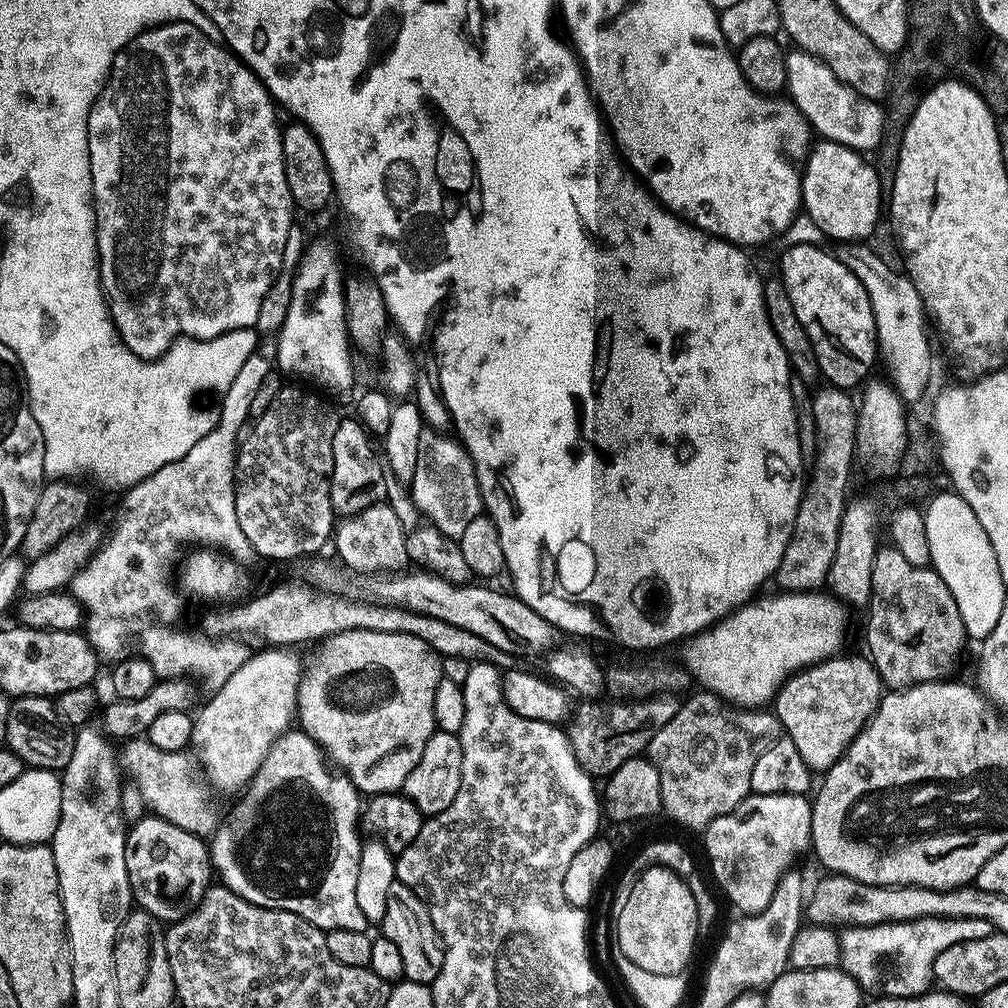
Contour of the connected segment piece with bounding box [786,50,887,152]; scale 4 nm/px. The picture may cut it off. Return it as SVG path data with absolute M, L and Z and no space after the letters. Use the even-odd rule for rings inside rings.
M792 50L787 53L787 95L808 117L812 130L821 138L859 152L875 151L883 141L887 119L879 101L866 99L809 52Z

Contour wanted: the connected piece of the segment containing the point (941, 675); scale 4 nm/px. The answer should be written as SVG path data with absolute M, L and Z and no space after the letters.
M880 546L876 549L872 567L872 598L866 605L868 611L868 649L873 666L878 670L881 681L889 689L903 690L914 684L926 684L930 680L944 680L956 668L964 652L964 642L969 639L964 628L962 615L954 595L939 574L931 566L910 566L897 548Z

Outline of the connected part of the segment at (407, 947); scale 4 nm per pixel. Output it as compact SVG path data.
M397 882L386 890L382 935L390 938L390 942L394 942L394 946L398 946L398 951L402 954L403 979L431 986L444 961L444 945L440 943L428 907L418 898L418 894L414 894L414 890L410 890L410 886Z

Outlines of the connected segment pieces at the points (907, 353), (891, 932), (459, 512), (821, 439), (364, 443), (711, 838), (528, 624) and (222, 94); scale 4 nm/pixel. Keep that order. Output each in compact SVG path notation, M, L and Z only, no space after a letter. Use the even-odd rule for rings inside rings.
M840 242L835 245L834 254L862 282L868 291L870 306L874 310L878 356L888 367L887 379L900 399L905 402L920 400L928 388L932 376L932 348L924 333L926 313L920 303L918 290L908 281L903 271L891 268L878 253L864 242Z
M923 916L920 920L901 920L891 924L870 924L864 928L848 926L839 933L840 964L843 971L853 976L861 989L868 994L880 996L921 996L933 987L934 962L946 946L964 944L967 940L977 940L991 936L994 929L990 922L978 918L962 918L961 920L947 920L938 916Z
M428 426L423 427L419 436L416 471L408 488L417 511L422 516L424 514L423 517L429 524L443 536L459 539L463 531L466 530L467 523L472 522L474 518L483 513L483 500L477 482L476 468L473 466L468 452L458 440L438 434L435 429Z
M826 386L813 395L815 455L805 481L803 498L799 502L798 517L790 542L779 563L774 582L781 591L804 592L821 589L828 579L834 554L837 553L841 518L848 500L846 492L850 482L852 460L856 458L857 403L845 389Z
M341 419L338 430L334 430L334 470L330 478L330 502L337 517L356 516L362 510L381 503L385 499L386 483L382 476L381 457L372 449L373 437L359 419Z
M750 794L730 814L714 818L708 827L703 829L704 848L708 851L708 860L712 863L712 876L720 883L728 900L737 908L737 913L751 914L766 910L778 882L793 867L792 864L812 846L812 805L807 795L791 796L790 794Z
M412 570L407 574L397 575L393 580L396 581L392 584L391 599L399 605L421 612L424 616L442 618L452 626L462 626L462 630L470 630L470 634L486 638L486 642L498 646L498 650L505 654L520 651L548 654L557 647L556 625L546 622L542 614L530 610L530 606L526 606L526 602L522 602L515 594L507 596L492 588L479 588L476 585L479 583L476 582L450 584L423 570Z
M177 22L149 28L141 36L135 36L112 63L110 91L100 93L88 119L92 207L96 209L96 249L100 255L100 284L108 297L109 315L124 345L142 359L157 359L179 336L209 340L239 328L255 329L262 298L266 298L266 290L270 290L284 267L286 242L294 227L294 205L282 158L282 123L276 112L276 101L247 64L221 41L206 38L206 34L193 24Z

